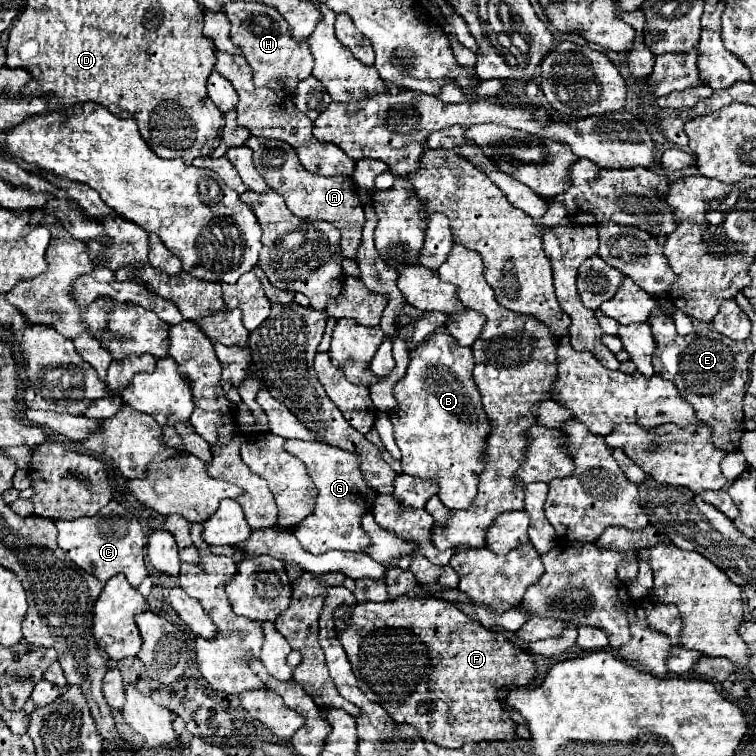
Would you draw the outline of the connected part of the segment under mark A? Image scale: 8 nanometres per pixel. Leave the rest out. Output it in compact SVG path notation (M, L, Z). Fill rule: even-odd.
M249 137L247 145L253 149L257 171L265 177L267 185L273 191L285 197L285 203L291 209L291 213L297 217L315 217L315 219L331 221L341 231L343 255L355 259L357 247L361 243L361 229L365 223L365 215L363 215L363 205L357 199L353 179L347 175L337 175L337 177L311 175L309 171L305 171L305 167L301 167L293 147L281 141Z

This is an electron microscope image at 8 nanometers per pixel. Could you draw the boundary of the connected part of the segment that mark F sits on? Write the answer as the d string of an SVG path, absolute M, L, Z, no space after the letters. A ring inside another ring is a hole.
M403 595L385 603L363 601L347 607L347 613L349 619L345 621L345 607L335 609L335 631L349 657L349 663L353 665L357 687L367 695L369 701L379 701L393 721L409 723L425 741L449 749L483 739L515 739L515 723L505 715L505 707L499 703L497 689L509 685L527 685L535 677L535 665L527 651L521 647L517 649L501 633L481 627L453 603L439 597Z

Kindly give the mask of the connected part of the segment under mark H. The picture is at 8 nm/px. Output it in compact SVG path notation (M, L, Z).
M233 1L225 3L225 15L231 21L231 39L241 47L243 57L253 67L253 79L257 87L269 87L279 97L293 95L297 85L313 71L313 55L309 43L297 43L289 35L289 25L281 19L281 13L273 7L265 7L261 1Z

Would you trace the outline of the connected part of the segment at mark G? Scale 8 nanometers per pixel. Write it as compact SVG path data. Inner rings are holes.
M287 439L285 449L305 463L307 473L319 489L315 513L305 517L303 523L293 529L301 547L305 547L313 555L321 555L327 549L365 553L371 545L371 539L361 527L361 515L373 509L377 493L369 487L369 483L365 483L365 475L361 473L361 457L327 443L305 443L299 439Z

